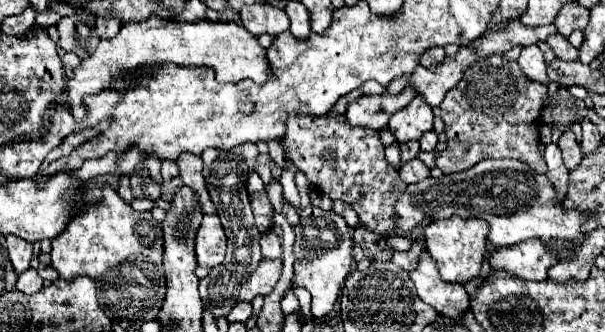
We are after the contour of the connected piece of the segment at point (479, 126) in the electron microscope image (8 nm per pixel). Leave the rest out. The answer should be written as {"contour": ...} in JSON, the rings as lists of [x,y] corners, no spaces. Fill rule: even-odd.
{"contour":[[[503,53],[487,55],[463,71],[463,79],[441,101],[441,119],[445,121],[447,147],[437,153],[437,167],[445,173],[471,169],[481,159],[519,159],[537,173],[545,173],[545,161],[537,151],[539,113],[547,87],[529,81],[519,73],[517,61],[507,61]]]}

